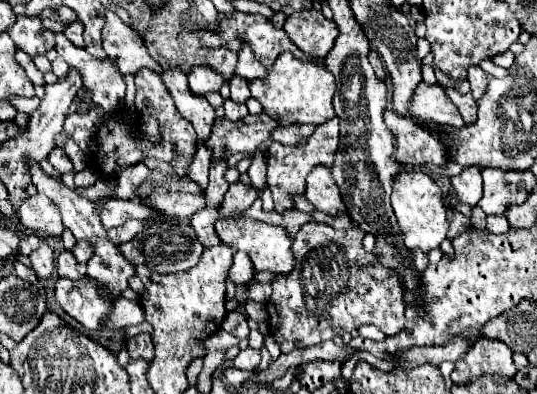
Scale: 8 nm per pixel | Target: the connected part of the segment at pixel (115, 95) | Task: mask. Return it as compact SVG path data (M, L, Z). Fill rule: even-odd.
M54 32L56 52L70 64L78 66L82 72L82 82L92 90L92 102L102 106L106 112L116 112L124 102L126 84L122 74L114 68L112 60L98 60L84 52L84 48L74 46L62 32Z

